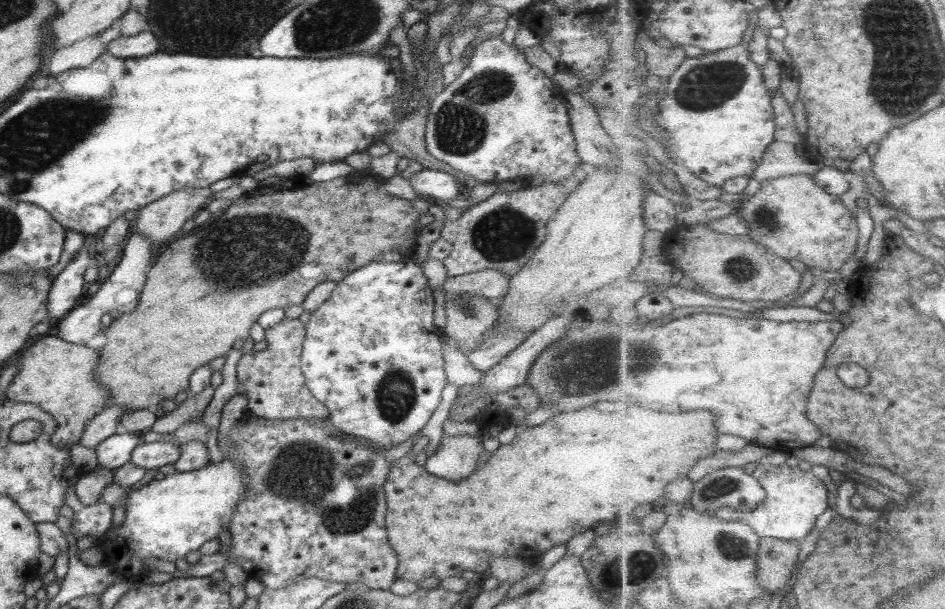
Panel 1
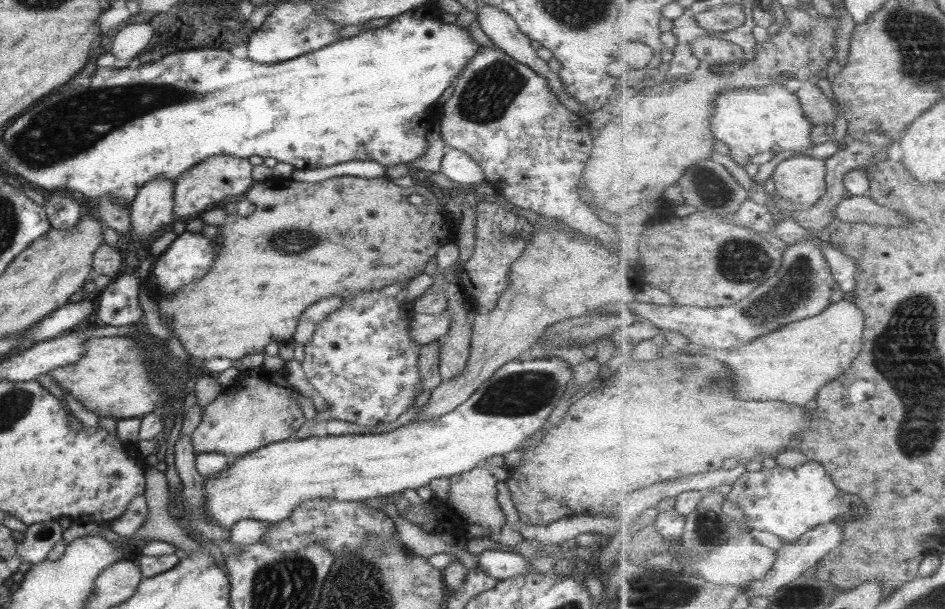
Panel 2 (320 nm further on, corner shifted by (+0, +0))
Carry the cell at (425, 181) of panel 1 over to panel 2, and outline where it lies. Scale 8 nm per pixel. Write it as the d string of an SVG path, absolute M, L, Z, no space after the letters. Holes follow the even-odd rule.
M445 147L438 172L459 184L475 186L486 180L481 167L466 152L451 147Z

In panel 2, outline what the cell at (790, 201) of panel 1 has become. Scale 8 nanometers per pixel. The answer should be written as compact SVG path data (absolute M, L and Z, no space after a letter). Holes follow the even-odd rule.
M793 155L781 161L774 170L776 192L794 205L811 206L828 190L825 160L813 156Z

